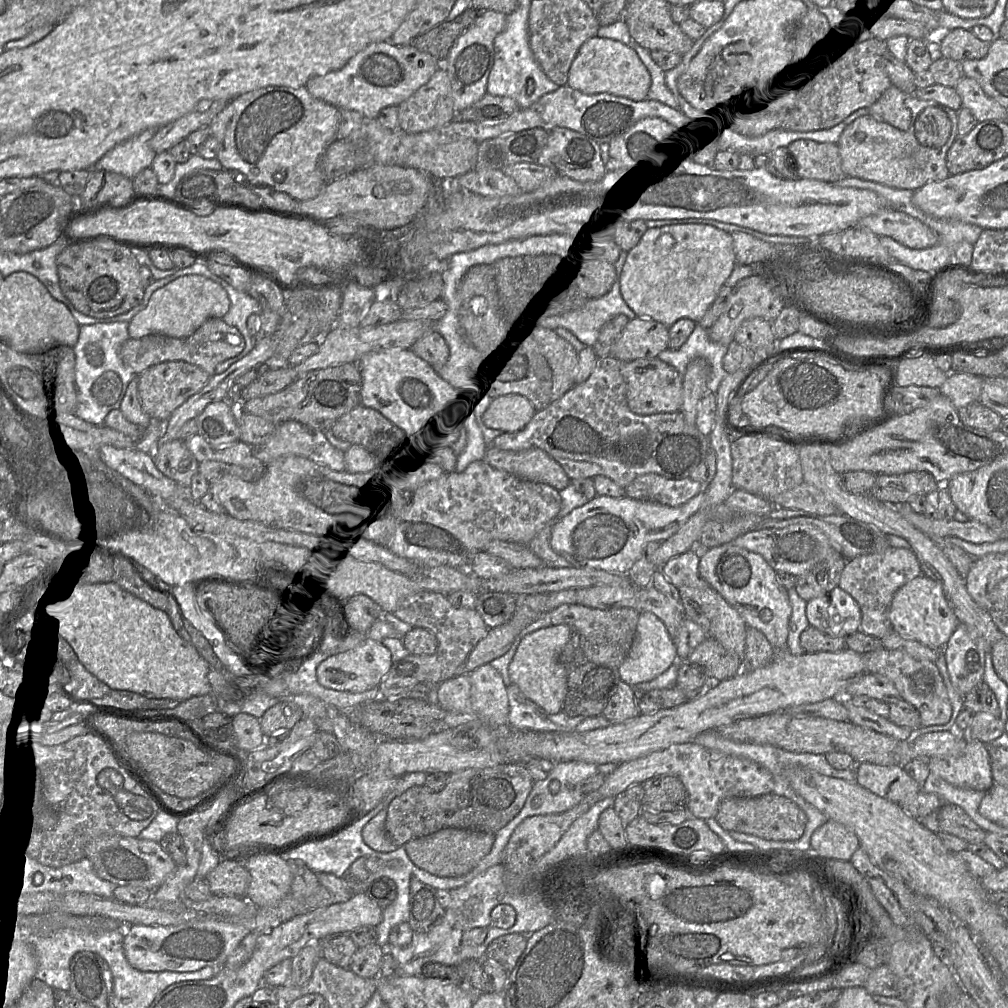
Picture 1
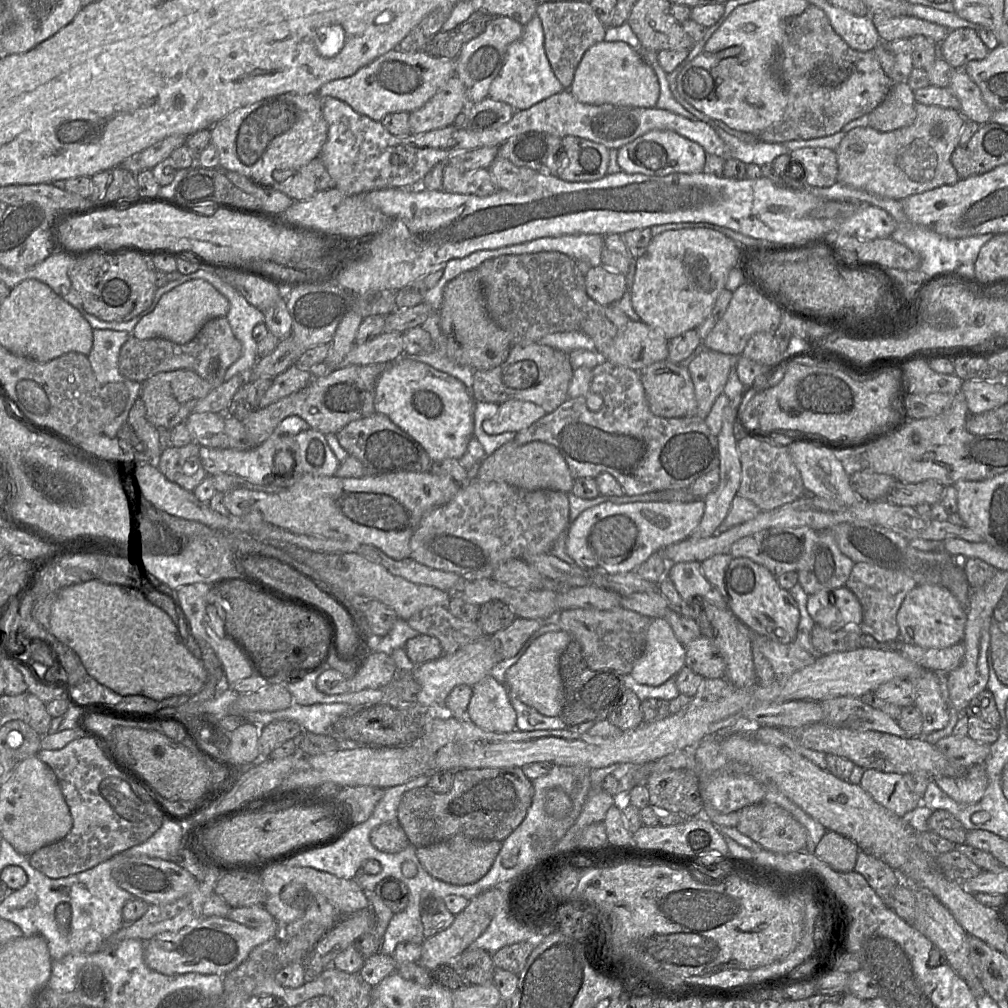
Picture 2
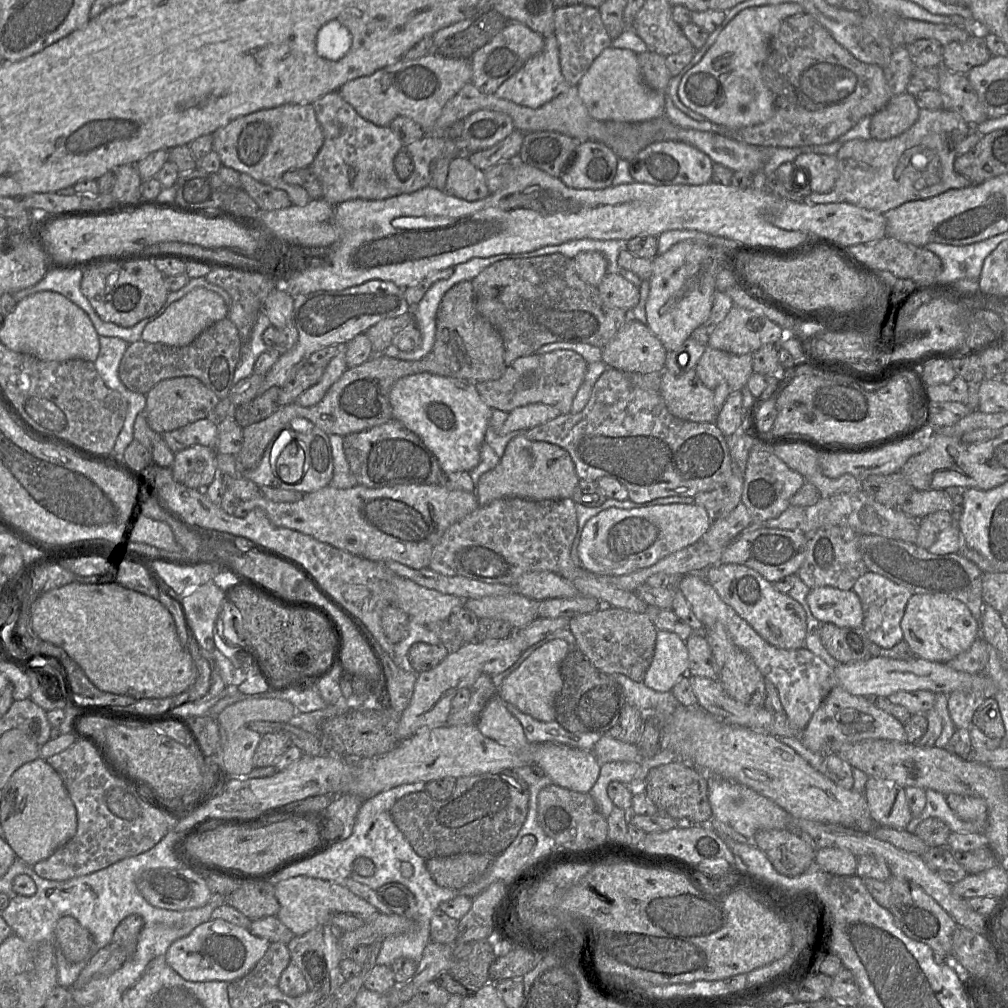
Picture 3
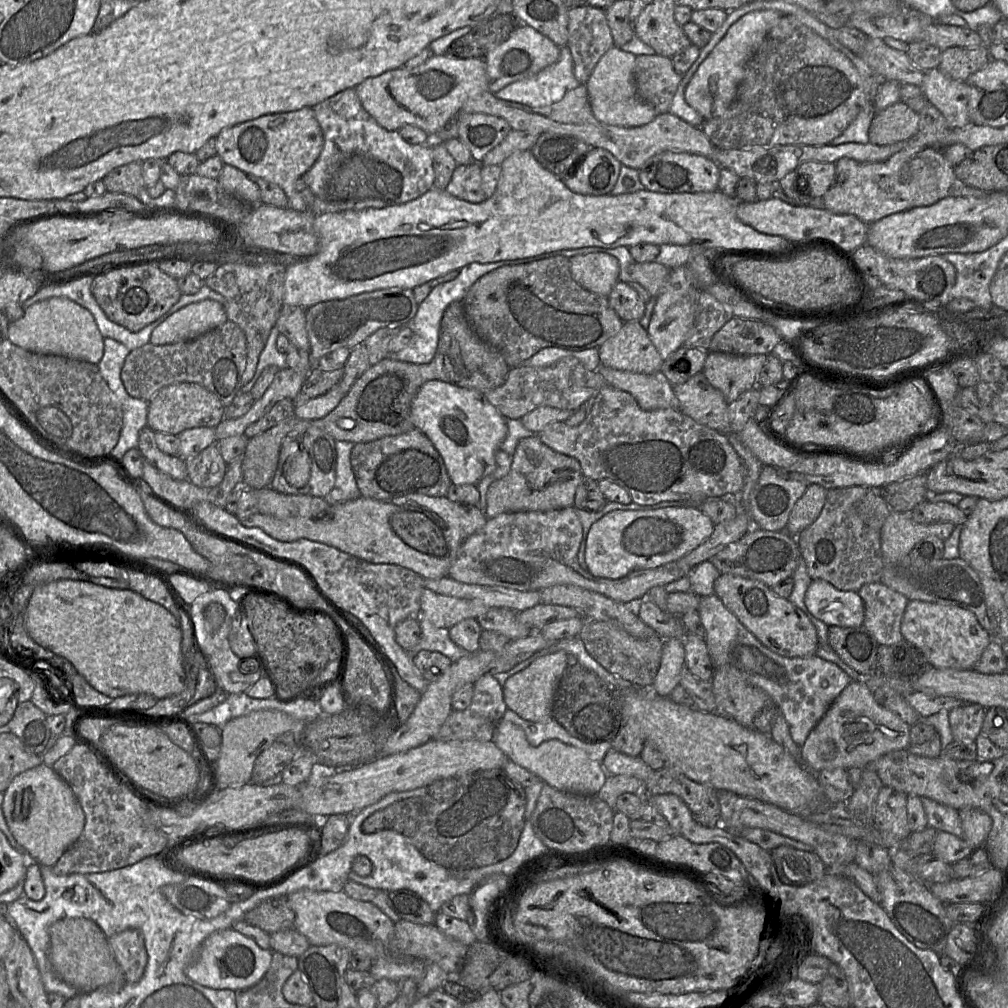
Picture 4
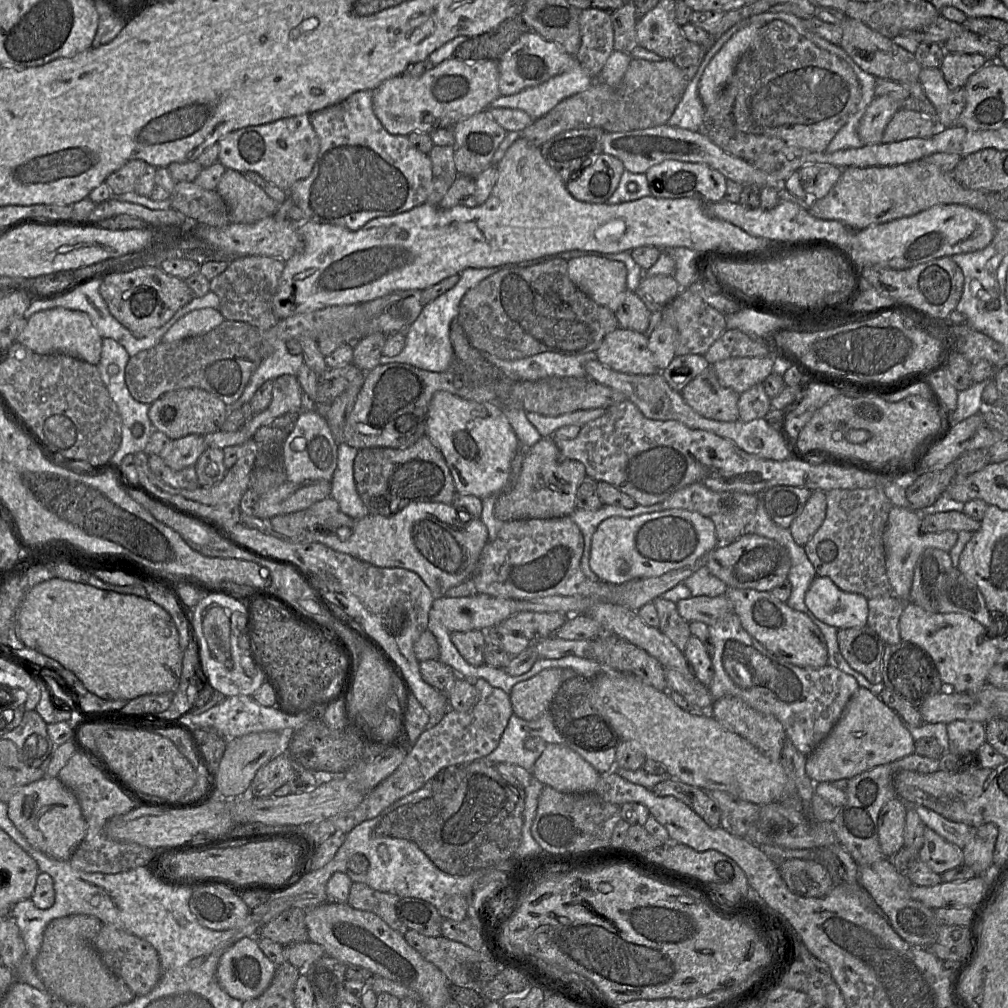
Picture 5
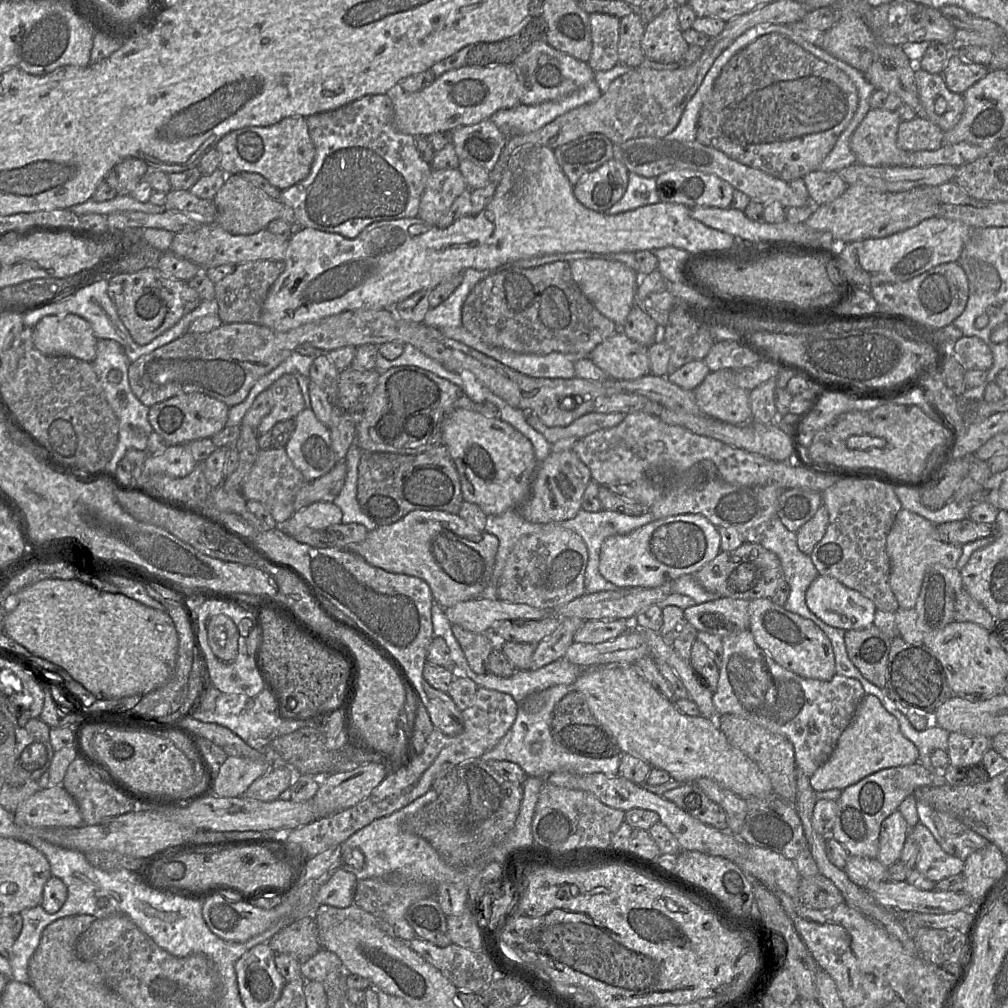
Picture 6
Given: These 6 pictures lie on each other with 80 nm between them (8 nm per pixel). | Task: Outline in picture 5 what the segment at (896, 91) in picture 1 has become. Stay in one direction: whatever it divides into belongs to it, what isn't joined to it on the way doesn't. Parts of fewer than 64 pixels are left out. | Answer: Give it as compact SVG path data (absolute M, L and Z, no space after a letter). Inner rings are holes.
M899 108L887 124L882 143L892 143L909 138L929 138L941 127L938 121L926 117L921 111Z

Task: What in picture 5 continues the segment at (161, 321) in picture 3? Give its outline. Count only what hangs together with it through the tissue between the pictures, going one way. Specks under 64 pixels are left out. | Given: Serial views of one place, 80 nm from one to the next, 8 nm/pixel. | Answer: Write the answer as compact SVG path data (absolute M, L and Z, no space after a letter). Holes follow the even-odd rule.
M202 308L181 317L163 335L162 342L174 342L187 337L205 334L220 325L225 318L218 309Z

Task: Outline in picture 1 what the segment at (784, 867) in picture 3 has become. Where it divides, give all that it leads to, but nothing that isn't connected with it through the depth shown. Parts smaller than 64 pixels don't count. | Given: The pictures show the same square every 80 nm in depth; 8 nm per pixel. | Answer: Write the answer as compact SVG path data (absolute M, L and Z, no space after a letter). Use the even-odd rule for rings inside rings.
M773 792L758 797L729 798L721 802L716 822L726 831L746 833L771 841L795 841L804 833L807 818L792 800Z

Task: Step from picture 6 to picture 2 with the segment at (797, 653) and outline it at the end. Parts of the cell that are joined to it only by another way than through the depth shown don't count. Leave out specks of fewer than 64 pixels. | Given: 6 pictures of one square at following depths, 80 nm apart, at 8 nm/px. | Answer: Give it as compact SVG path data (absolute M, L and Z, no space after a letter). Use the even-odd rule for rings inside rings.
M729 553L714 555L704 560L700 567L704 577L725 599L728 608L750 631L780 644L794 643L800 620L798 605L767 568L749 558L736 558Z

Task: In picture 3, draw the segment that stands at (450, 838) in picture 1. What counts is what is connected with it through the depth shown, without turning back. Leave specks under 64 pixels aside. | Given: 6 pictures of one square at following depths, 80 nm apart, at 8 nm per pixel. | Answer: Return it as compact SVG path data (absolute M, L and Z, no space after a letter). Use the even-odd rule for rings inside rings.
M459 854L426 860L426 867L436 883L445 888L464 888L479 879L498 855Z

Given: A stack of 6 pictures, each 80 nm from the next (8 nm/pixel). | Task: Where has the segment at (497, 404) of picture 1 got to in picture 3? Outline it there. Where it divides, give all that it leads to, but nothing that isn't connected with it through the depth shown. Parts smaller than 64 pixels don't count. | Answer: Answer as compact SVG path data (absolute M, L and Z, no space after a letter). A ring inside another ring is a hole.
M534 403L520 406L508 413L508 416L497 434L504 435L514 431L526 431L546 423L561 414L554 406Z

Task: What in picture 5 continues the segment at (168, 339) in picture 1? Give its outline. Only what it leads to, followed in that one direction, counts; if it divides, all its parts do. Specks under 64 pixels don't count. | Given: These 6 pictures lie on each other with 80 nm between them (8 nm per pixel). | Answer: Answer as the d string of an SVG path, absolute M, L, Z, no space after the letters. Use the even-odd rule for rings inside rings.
M359 305L331 306L310 314L298 314L280 320L268 330L260 330L242 321L224 320L205 334L161 342L130 356L125 367L125 383L135 400L149 405L166 392L200 388L231 406L241 397L262 361L273 353L278 341L286 342L299 336L311 336L317 341L318 333L327 323L335 325L350 343L381 332L377 321L365 318Z

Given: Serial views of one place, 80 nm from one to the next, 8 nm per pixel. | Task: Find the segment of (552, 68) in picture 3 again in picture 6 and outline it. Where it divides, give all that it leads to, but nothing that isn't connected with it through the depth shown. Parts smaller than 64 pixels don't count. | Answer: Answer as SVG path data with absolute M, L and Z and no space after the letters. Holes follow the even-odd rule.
M591 81L568 96L537 105L519 104L501 109L489 119L507 138L512 138L535 132L566 112L597 101L602 94L596 82Z

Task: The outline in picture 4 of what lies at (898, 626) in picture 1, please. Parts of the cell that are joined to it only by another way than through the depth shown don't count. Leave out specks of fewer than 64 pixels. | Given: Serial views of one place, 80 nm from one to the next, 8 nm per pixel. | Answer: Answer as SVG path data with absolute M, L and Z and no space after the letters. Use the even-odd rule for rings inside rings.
M908 600L900 626L905 641L914 645L927 662L938 669L974 670L975 664L991 642L970 611L952 605L941 605L921 600Z

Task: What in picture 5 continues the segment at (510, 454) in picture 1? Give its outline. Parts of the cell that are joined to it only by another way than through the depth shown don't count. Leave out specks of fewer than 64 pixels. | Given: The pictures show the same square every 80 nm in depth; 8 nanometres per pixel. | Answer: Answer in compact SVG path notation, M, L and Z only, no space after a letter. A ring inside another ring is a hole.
M543 437L524 455L516 481L496 497L495 516L504 521L559 518L577 509L577 491L587 476L582 462L564 457L553 437Z

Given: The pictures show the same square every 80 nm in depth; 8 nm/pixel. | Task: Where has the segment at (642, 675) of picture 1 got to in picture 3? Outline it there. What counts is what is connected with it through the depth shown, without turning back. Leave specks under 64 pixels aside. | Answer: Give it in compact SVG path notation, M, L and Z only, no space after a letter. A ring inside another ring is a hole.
M658 630L653 660L645 674L643 684L657 692L672 691L674 685L688 674L688 663L685 641L673 632Z

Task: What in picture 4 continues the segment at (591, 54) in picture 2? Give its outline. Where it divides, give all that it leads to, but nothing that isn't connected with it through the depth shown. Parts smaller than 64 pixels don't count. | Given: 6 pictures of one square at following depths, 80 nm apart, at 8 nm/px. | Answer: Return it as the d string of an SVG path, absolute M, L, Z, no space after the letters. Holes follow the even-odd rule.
M611 47L598 61L585 83L593 115L600 122L621 126L639 127L648 124L656 116L656 110L641 101L637 95L634 79L636 56L619 47Z

